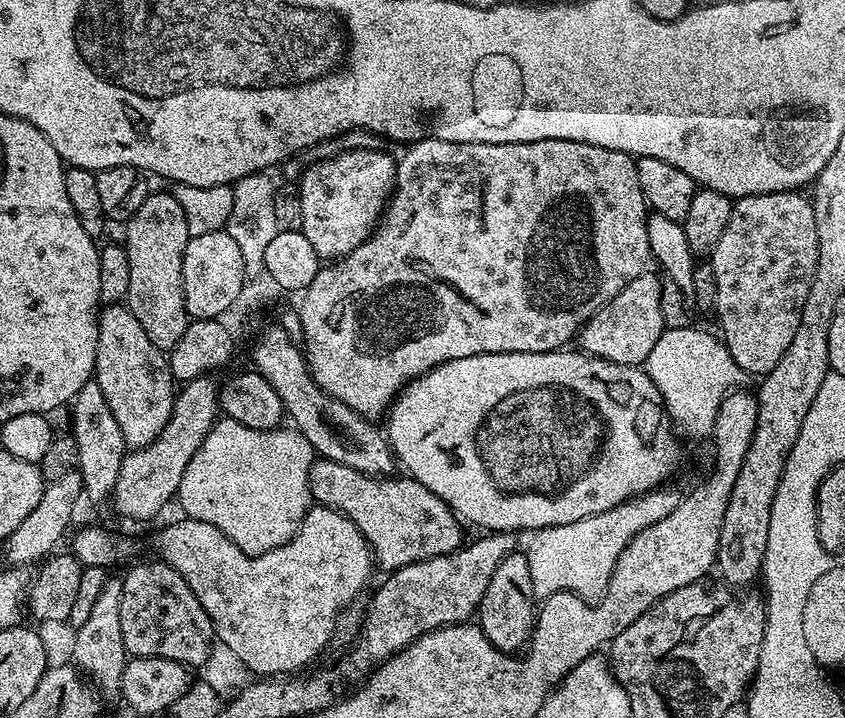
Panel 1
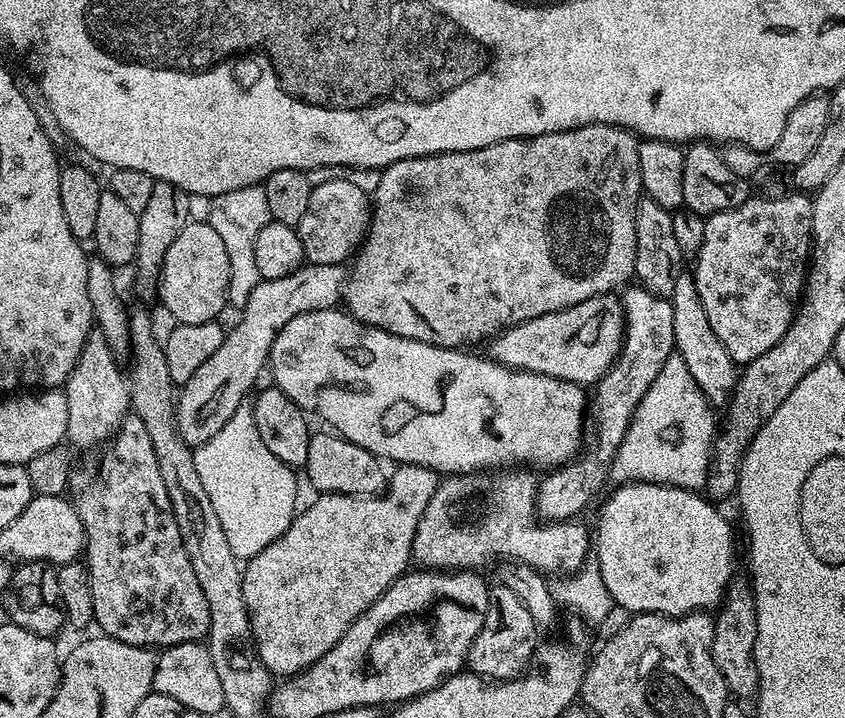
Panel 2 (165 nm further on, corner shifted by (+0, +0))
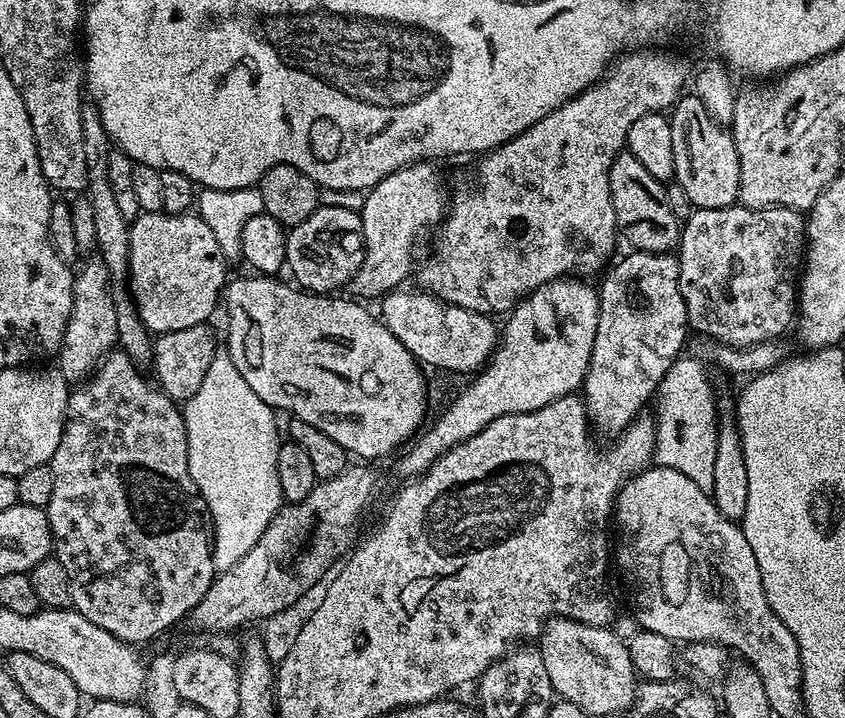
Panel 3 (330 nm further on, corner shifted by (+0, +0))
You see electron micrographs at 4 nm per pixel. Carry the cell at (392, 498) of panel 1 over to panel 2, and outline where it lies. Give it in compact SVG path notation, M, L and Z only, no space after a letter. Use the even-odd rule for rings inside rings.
M313 431L310 450L306 450L303 471L308 472L308 480L317 493L333 492L347 496L378 496L386 487L386 468L370 450L331 431ZM384 468L385 472L384 472Z

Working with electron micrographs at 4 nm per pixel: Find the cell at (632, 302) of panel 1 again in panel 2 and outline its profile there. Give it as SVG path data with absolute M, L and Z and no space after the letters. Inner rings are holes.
M609 294L586 298L586 302L578 302L560 312L542 314L538 318L530 318L522 324L516 324L513 328L505 328L500 335L492 337L490 356L497 363L515 368L517 372L546 374L550 378L574 382L581 386L595 386L612 369L622 345L624 345L624 305L615 295Z

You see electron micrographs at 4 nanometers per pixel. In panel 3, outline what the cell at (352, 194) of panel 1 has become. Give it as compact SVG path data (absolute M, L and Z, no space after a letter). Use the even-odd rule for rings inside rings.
M332 204L329 208L317 206L314 214L300 224L291 225L287 233L286 268L292 271L291 279L301 289L312 294L335 293L342 284L347 285L355 276L364 257L364 231L359 211L339 208Z

